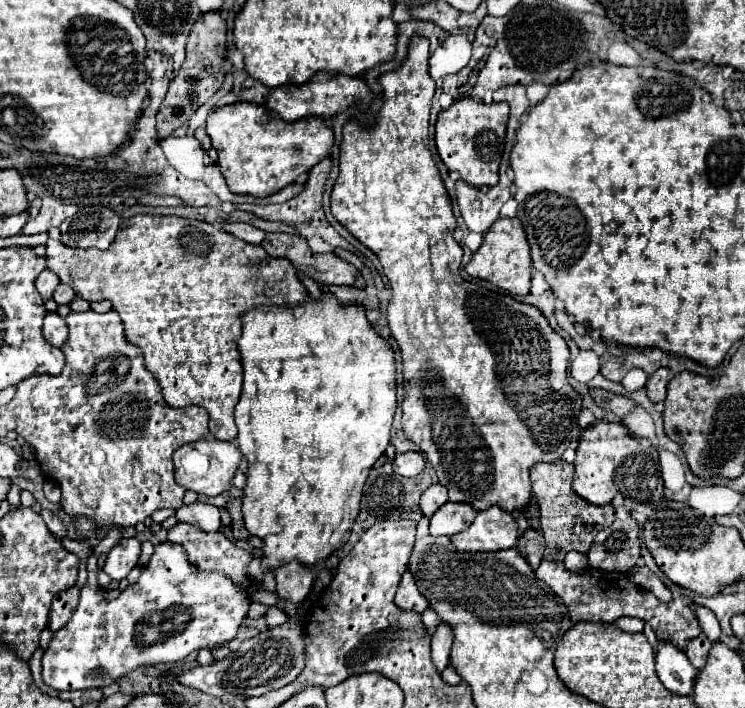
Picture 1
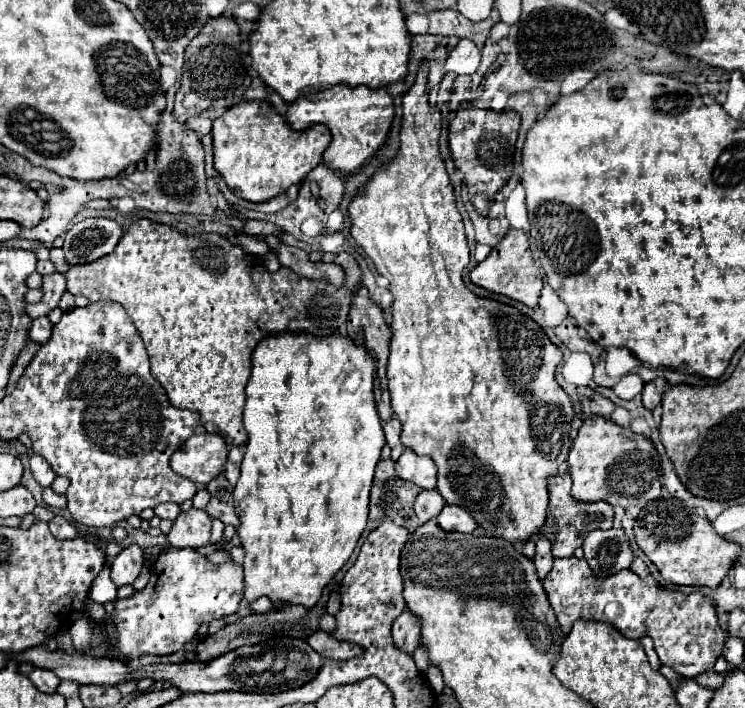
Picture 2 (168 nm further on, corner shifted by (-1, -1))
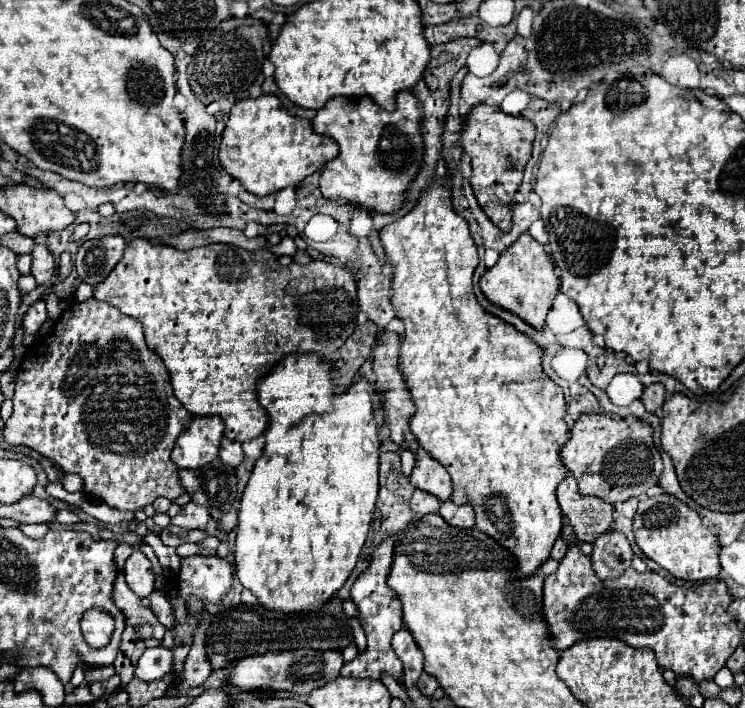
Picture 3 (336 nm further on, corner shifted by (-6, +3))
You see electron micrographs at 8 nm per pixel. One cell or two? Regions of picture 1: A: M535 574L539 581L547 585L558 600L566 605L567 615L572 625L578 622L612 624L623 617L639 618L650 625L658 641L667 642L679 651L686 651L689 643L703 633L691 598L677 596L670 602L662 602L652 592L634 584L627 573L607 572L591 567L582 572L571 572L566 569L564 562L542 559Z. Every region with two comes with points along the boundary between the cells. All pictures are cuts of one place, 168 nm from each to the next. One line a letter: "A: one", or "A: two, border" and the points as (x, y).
A: one

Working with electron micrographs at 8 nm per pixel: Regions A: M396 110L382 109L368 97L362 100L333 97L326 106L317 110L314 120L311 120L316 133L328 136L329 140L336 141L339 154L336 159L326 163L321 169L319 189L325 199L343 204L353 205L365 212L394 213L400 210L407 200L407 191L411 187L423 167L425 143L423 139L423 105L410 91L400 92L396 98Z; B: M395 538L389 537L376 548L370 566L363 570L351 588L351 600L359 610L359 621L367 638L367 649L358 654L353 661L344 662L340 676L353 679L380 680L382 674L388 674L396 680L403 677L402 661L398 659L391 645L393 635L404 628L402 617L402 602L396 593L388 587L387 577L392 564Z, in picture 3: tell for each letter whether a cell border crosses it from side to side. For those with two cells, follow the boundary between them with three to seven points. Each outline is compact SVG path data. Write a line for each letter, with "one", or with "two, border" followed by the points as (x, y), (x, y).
A: one
B: one

